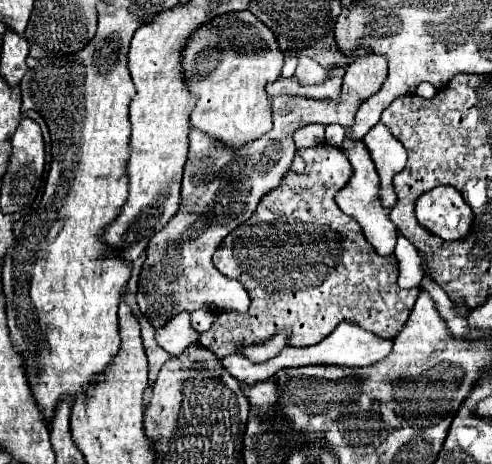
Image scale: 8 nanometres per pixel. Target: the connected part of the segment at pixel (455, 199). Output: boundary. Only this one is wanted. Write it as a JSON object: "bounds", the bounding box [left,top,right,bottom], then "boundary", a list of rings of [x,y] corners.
{"bounds":[418,187,474,241],"boundary":[[[436,187],[418,199],[418,223],[444,241],[464,239],[474,213],[452,187]]]}

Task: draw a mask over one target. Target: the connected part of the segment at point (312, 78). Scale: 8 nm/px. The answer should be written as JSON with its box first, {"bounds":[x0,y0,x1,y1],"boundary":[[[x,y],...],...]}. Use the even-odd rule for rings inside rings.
{"bounds":[296,57,328,83],"boundary":[[[302,57],[296,69],[296,77],[300,79],[300,83],[320,83],[326,79],[326,73],[328,71],[324,67],[320,67],[314,59],[308,57]]]}

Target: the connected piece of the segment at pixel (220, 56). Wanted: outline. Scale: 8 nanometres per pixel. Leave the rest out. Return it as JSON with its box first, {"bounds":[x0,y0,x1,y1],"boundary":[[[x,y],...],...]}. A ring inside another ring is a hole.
{"bounds":[182,11,284,147],"boundary":[[[250,11],[228,13],[200,27],[188,41],[182,55],[186,85],[198,97],[196,109],[190,115],[192,127],[216,137],[218,141],[230,147],[244,145],[268,133],[272,129],[272,109],[270,109],[270,101],[264,87],[268,81],[276,81],[280,77],[282,59],[284,55],[278,47],[274,33],[264,23],[260,23]]]}

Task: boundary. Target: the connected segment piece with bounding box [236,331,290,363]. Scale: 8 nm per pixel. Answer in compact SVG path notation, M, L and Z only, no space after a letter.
M288 331L284 333L278 333L274 337L270 337L268 341L264 343L254 343L254 345L238 345L236 347L236 353L240 353L242 357L246 359L252 359L254 363L264 363L272 357L276 357L286 345L288 345Z

